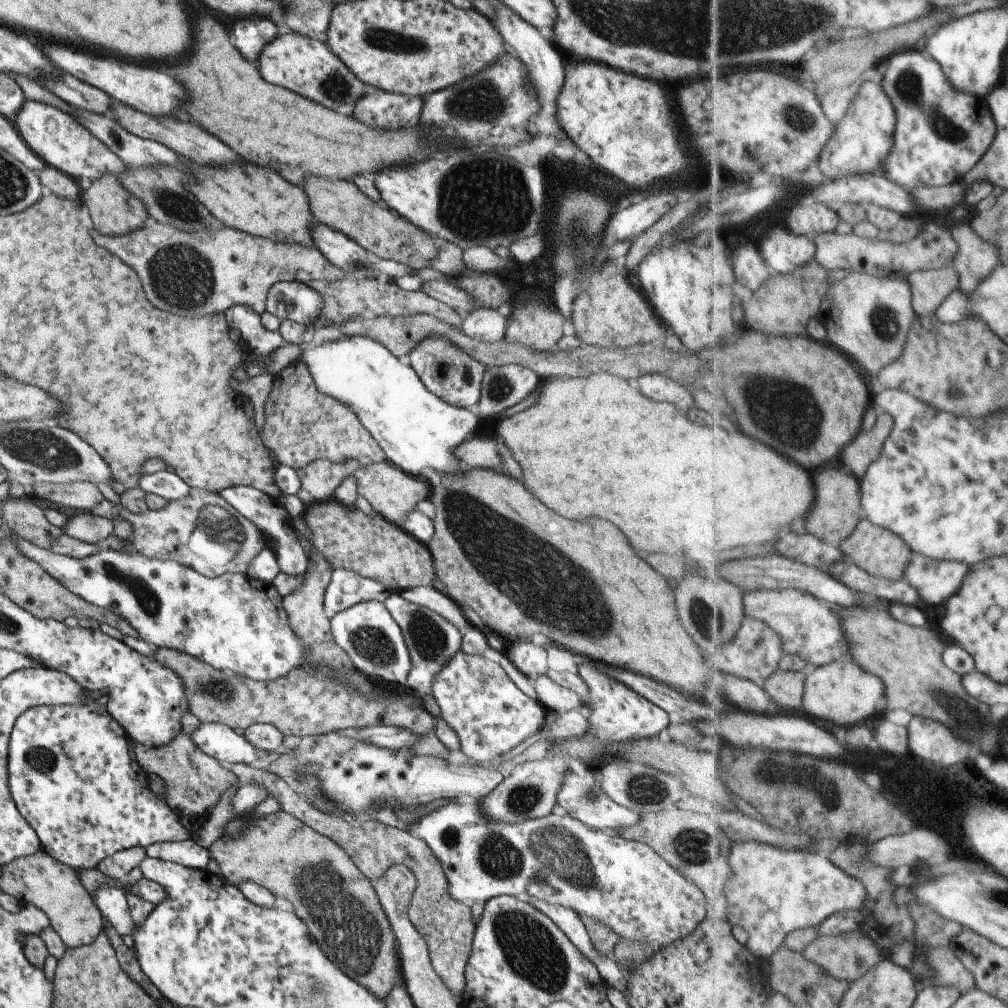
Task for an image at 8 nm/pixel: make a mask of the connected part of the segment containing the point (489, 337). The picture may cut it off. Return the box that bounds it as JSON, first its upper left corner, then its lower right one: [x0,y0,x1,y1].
[461,307,506,344]

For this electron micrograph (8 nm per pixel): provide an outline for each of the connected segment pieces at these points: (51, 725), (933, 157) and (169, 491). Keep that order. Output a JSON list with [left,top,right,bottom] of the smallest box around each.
[[7,704,191,870],[879,50,997,190],[138,470,190,501]]

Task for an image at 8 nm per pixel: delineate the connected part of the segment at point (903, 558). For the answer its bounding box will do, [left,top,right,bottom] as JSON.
[839,517,914,580]

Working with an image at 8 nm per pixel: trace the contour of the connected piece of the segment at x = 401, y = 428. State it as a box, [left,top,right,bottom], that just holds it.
[297,336,481,478]

